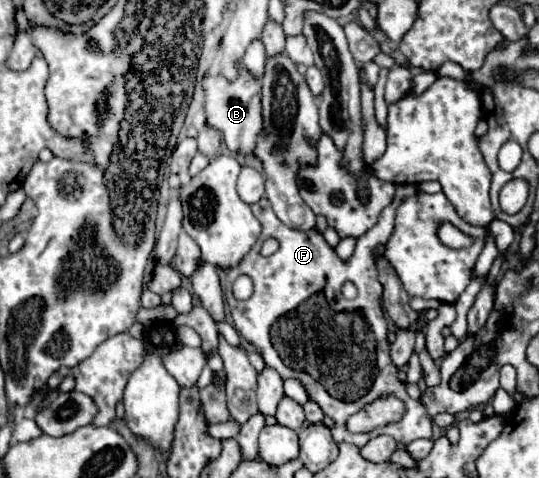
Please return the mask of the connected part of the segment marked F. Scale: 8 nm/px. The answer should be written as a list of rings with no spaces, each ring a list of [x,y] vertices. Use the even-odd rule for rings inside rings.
[[[397,185],[397,195],[393,199],[393,203],[389,207],[385,207],[379,215],[379,223],[369,229],[365,235],[361,235],[357,239],[357,245],[355,245],[355,251],[353,255],[343,261],[337,257],[335,249],[323,239],[323,235],[319,233],[319,229],[311,229],[311,231],[295,231],[291,227],[287,227],[285,223],[281,223],[277,219],[277,215],[273,213],[273,207],[271,203],[263,197],[261,201],[253,203],[251,209],[253,209],[253,215],[263,223],[263,231],[255,243],[255,247],[249,251],[249,255],[235,267],[235,269],[229,269],[227,271],[227,281],[225,281],[225,299],[229,303],[229,309],[231,309],[231,315],[233,315],[233,323],[235,323],[235,329],[239,335],[243,335],[251,345],[259,347],[259,353],[261,357],[265,359],[265,365],[275,369],[281,379],[297,379],[301,381],[301,385],[305,387],[307,395],[311,401],[315,401],[321,411],[325,415],[329,415],[335,425],[331,427],[331,435],[337,443],[341,441],[347,441],[347,443],[353,443],[357,447],[363,447],[367,445],[369,439],[377,437],[377,435],[391,435],[397,443],[401,445],[409,445],[411,441],[415,439],[429,439],[431,437],[431,417],[427,415],[425,407],[421,401],[415,401],[407,395],[405,391],[405,385],[403,381],[399,379],[397,375],[397,367],[391,363],[391,357],[389,357],[389,341],[387,341],[387,321],[385,321],[385,313],[383,313],[383,307],[381,307],[381,283],[377,279],[377,267],[375,267],[375,247],[379,243],[387,243],[391,231],[393,231],[393,219],[395,219],[395,209],[397,205],[409,197],[409,195],[415,195],[417,189],[415,185]],[[267,237],[275,237],[279,239],[281,247],[269,255],[269,257],[263,257],[259,251],[261,251],[261,245]],[[239,275],[249,275],[251,281],[253,281],[253,295],[247,299],[247,301],[239,301],[235,299],[233,291],[231,291],[231,285],[233,281],[239,277]],[[309,281],[317,281],[317,291],[323,291],[327,295],[327,301],[331,305],[333,311],[363,311],[363,315],[367,315],[367,323],[371,323],[371,331],[375,331],[375,341],[379,343],[379,351],[377,351],[377,377],[375,377],[375,387],[371,387],[371,391],[367,391],[367,395],[363,395],[363,399],[357,399],[355,403],[343,403],[341,399],[335,399],[331,397],[323,385],[319,385],[311,375],[299,375],[299,371],[291,371],[277,355],[277,351],[273,349],[271,345],[271,339],[269,339],[269,327],[271,323],[275,323],[277,317],[286,315],[288,312],[296,309],[300,303],[303,303],[307,297],[309,297]],[[345,281],[353,281],[355,287],[357,287],[357,297],[355,299],[345,299],[341,295],[341,287]],[[383,393],[393,393],[397,395],[399,399],[405,401],[405,417],[399,421],[399,423],[393,423],[393,425],[387,425],[383,431],[373,431],[369,433],[369,437],[359,437],[355,433],[349,433],[345,429],[345,421],[349,415],[357,413],[363,405],[375,401],[377,397],[381,397]]]

